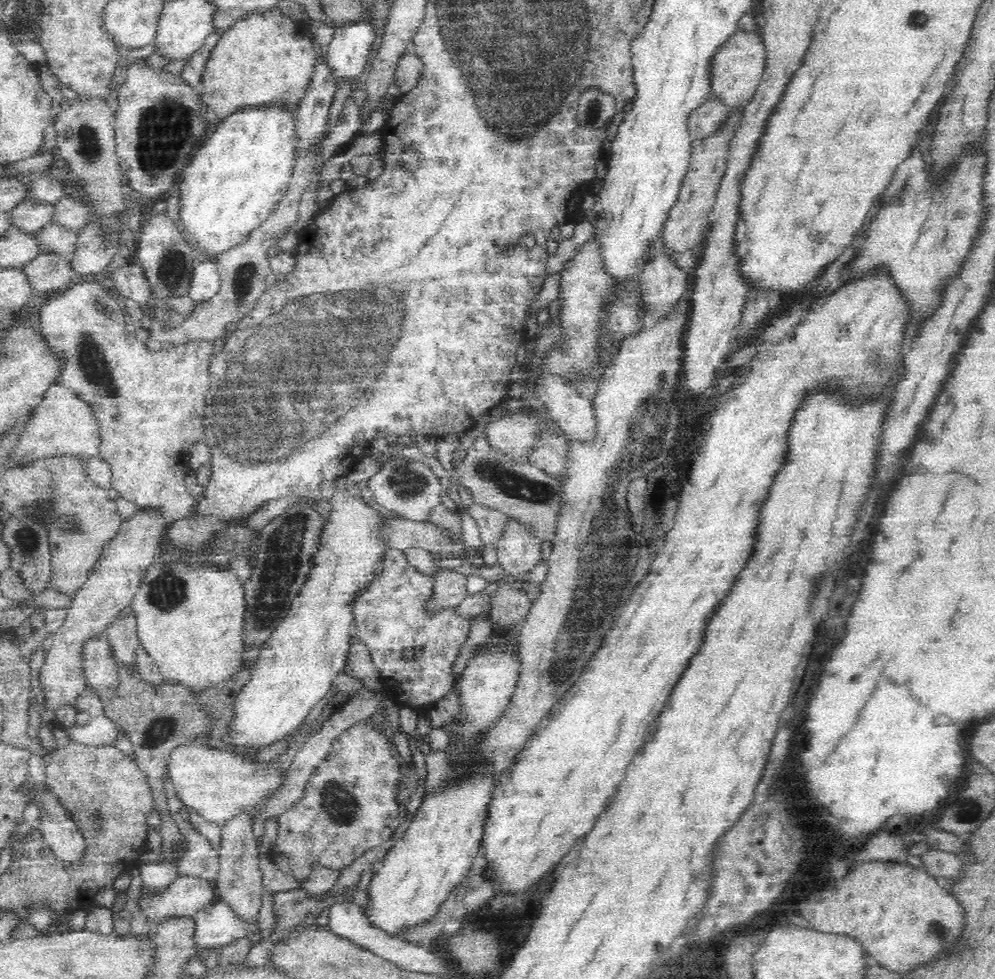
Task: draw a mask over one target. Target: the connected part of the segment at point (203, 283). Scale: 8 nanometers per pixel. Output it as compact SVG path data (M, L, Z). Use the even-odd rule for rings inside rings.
M214 260L196 264L192 270L192 280L187 295L197 302L210 300L220 288L220 277Z

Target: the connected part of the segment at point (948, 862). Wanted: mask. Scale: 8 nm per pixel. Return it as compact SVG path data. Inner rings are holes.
M927 845L921 846L916 853L922 858L922 868L926 869L930 876L936 876L942 888L948 888L948 882L956 878L957 871L960 870L960 862L963 860L957 853L946 852Z

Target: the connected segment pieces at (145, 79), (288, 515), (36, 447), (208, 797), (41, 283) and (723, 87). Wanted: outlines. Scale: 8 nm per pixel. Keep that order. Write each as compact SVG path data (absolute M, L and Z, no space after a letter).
M135 60L125 69L125 82L121 84L120 93L114 99L116 156L120 172L126 176L128 186L147 202L156 200L160 194L174 186L176 176L181 173L194 150L204 140L208 121L199 89L187 86L180 74L171 75L163 68L153 68L145 60Z
M299 498L298 502L290 504L282 514L276 515L258 534L253 542L251 555L249 556L250 574L241 588L244 589L244 628L242 628L242 641L244 651L259 648L264 644L276 627L288 614L292 601L299 596L304 583L311 577L314 570L314 556L323 548L323 528L327 520L320 519L320 514L313 510L311 501Z
M60 383L47 390L42 402L33 410L17 446L4 458L9 470L26 468L28 462L39 458L64 456L92 457L98 455L96 418L92 418L90 405L80 402L77 394Z
M206 744L182 745L170 754L165 767L169 788L176 793L186 813L196 812L204 820L221 825L224 820L244 810L253 810L261 801L267 800L283 782L279 766L264 761L242 761L225 749Z
M38 253L36 258L32 258L30 262L26 262L24 266L21 267L21 272L24 273L24 278L28 281L28 290L31 296L44 294L56 294L63 290L66 286L69 286L75 277L72 274L72 269L70 269L70 262L60 255L54 253Z
M736 31L726 42L716 48L708 64L710 95L717 97L727 107L748 104L756 88L760 85L764 72L766 49L763 39L754 31Z

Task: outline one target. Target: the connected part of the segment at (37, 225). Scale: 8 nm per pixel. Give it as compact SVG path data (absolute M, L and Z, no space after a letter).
M24 199L8 212L10 225L24 233L40 232L52 220L52 205L40 204L32 199Z

